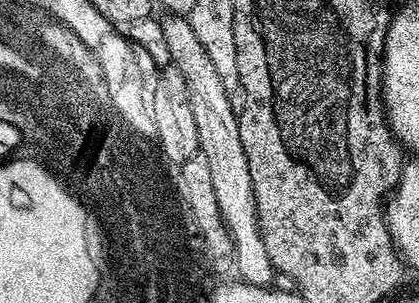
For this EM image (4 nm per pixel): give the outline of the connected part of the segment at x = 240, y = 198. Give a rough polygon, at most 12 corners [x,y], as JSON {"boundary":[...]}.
{"boundary":[[182,16],[161,19],[184,76],[201,154],[234,241],[237,277],[276,271],[258,227],[252,172],[204,44]]}

